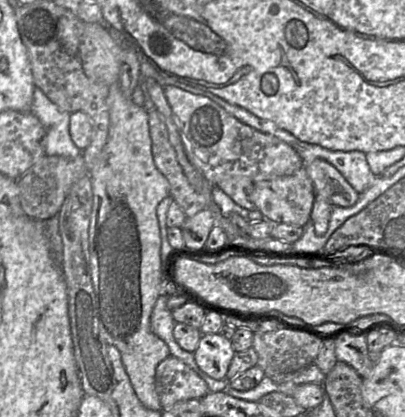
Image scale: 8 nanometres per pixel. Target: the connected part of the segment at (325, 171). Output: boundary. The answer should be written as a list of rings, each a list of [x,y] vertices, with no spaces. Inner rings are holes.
[[[315,159],[305,163],[305,168],[312,181],[315,196],[321,196],[332,205],[340,207],[351,207],[358,201],[359,193],[329,162]]]

